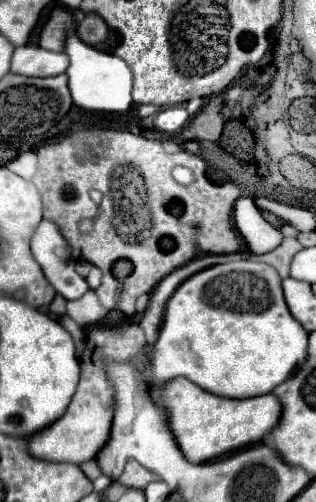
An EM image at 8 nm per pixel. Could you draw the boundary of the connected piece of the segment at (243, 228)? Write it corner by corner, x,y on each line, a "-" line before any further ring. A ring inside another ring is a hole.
249,197
237,199
235,209
233,209
233,221
235,221
235,227
241,233
243,241
255,255
269,253
275,247
279,247
283,241
281,229
267,223
263,219
261,211
257,209
255,201

